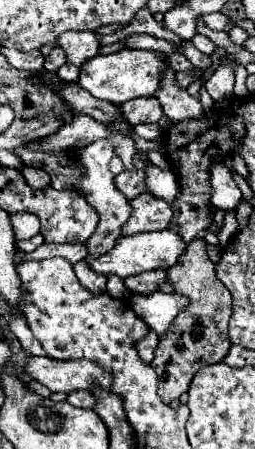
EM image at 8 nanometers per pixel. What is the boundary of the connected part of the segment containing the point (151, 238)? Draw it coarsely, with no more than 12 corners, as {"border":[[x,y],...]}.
{"border":[[174,230],[122,236],[86,258],[102,276],[170,268],[186,250]]}

